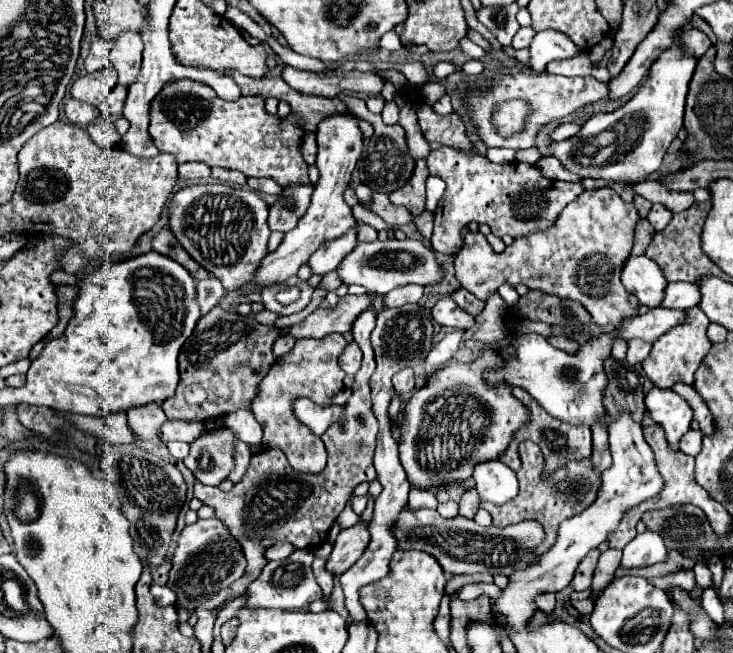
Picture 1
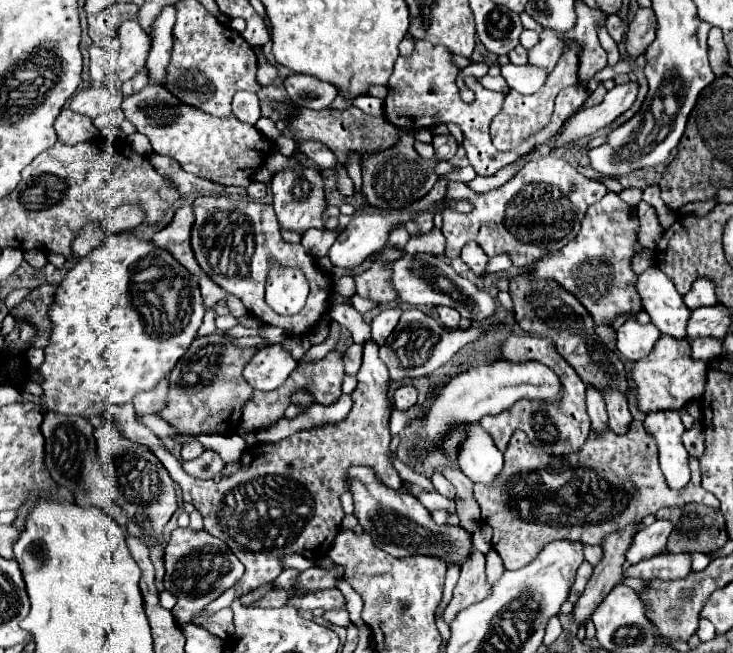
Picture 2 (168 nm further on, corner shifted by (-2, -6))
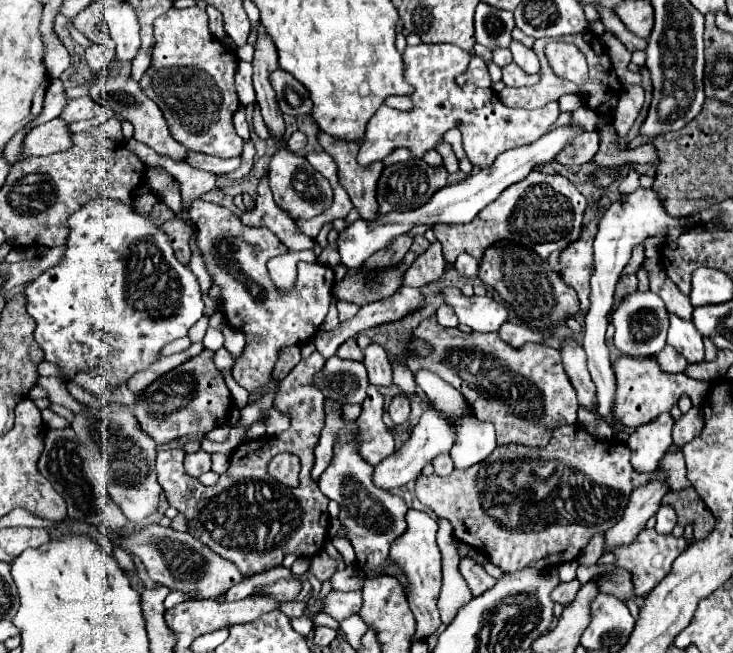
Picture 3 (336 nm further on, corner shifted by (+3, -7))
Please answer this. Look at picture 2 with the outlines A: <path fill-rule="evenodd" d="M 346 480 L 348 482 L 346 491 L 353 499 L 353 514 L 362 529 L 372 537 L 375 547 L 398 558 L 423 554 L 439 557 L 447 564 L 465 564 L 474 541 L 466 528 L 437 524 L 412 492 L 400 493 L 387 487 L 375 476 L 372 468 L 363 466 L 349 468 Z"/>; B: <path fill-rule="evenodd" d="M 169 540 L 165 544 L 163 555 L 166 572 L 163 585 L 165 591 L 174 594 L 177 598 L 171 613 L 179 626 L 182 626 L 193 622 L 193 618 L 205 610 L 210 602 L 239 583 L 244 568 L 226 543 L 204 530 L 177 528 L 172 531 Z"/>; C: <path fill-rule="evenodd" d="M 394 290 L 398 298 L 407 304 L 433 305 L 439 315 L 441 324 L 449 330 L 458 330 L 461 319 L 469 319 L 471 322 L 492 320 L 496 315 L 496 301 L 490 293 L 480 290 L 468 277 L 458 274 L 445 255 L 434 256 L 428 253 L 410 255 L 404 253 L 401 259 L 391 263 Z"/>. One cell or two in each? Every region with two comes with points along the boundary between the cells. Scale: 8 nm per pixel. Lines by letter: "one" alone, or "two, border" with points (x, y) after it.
A: one
B: one
C: two, border (436, 309), (440, 305), (451, 306), (462, 318)

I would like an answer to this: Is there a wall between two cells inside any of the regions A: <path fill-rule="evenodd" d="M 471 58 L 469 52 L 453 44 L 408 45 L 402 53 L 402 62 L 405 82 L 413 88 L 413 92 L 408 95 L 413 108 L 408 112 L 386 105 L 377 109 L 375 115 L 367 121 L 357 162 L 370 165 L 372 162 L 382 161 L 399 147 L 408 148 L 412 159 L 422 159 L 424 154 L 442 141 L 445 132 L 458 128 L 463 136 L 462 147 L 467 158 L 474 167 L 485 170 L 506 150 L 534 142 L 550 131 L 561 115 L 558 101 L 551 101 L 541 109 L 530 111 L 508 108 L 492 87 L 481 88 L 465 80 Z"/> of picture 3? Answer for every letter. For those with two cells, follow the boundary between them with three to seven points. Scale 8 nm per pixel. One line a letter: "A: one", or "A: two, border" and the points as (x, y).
A: one

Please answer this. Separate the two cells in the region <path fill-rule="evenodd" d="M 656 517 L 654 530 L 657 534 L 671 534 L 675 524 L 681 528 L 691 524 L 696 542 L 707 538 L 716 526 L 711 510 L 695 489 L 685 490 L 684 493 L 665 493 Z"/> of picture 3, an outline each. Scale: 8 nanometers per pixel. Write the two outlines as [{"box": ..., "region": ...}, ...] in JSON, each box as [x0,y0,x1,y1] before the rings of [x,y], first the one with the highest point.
[{"box":[660,489,716,542],"region":[[[695,489],[684,493],[665,493],[660,505],[671,506],[677,513],[677,524],[693,527],[694,541],[700,542],[709,536],[716,526],[715,518]]]},{"box":[654,505,677,534],"region":[[[660,505],[659,511],[656,512],[657,522],[654,527],[657,534],[671,534],[673,527],[677,524],[677,513],[671,506]]]}]

